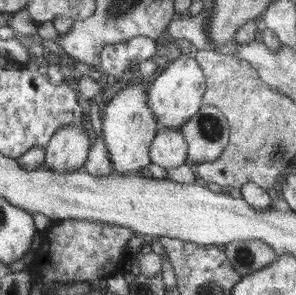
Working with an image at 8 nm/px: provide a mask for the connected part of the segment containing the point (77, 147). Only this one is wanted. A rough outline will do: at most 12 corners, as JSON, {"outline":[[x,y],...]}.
{"outline":[[81,124],[63,126],[44,147],[56,172],[83,168],[90,138]]}

